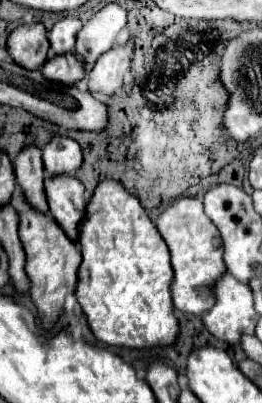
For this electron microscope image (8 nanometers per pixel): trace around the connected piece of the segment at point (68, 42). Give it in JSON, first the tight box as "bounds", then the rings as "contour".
{"bounds":[49,17,83,53],"contour":[[[65,17],[53,25],[49,31],[49,43],[51,43],[51,53],[69,53],[75,49],[75,39],[77,33],[81,31],[83,23],[81,19],[75,17]]]}

